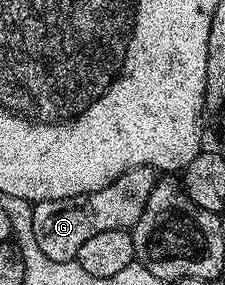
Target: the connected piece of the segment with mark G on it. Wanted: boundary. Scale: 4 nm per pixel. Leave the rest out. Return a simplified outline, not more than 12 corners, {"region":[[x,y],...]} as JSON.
{"region":[[130,168],[96,192],[33,207],[53,262],[74,260],[104,230],[134,229],[154,168]]}

